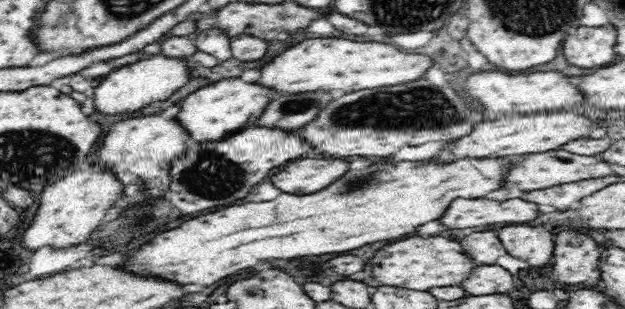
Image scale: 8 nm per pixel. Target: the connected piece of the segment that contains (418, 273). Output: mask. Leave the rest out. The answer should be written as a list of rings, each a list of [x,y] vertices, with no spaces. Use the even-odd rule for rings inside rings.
[[[410,237],[402,239],[390,245],[384,245],[372,259],[372,275],[382,285],[396,285],[412,287],[416,291],[426,291],[430,287],[450,287],[460,285],[470,271],[474,269],[472,259],[462,251],[462,247],[456,241],[448,241],[444,237]]]

